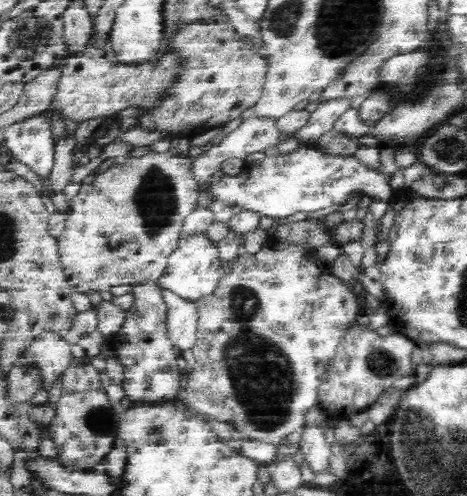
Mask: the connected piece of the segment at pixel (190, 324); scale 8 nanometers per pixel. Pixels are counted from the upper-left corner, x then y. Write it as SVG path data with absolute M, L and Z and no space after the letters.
M164 290L164 298L168 305L167 328L169 339L182 353L186 352L190 348L194 348L197 342L195 303L186 302L167 290Z

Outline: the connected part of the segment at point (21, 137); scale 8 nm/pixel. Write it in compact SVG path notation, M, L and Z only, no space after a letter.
M44 114L4 127L3 137L13 156L51 185L55 143L51 125L44 121Z

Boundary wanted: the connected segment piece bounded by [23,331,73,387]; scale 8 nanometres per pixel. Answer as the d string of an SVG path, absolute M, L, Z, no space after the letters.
M52 332L41 333L28 349L23 353L36 361L36 367L40 367L44 375L44 385L52 386L56 378L62 375L71 364L71 345L60 336Z

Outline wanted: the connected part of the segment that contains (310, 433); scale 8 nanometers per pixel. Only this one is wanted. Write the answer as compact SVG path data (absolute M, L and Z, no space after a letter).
M304 424L300 428L300 434L298 448L304 453L304 460L312 470L326 470L331 451L324 437L324 430L316 424Z

